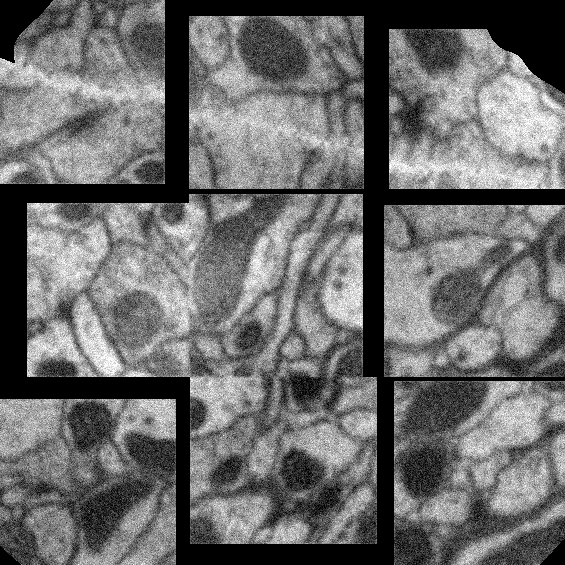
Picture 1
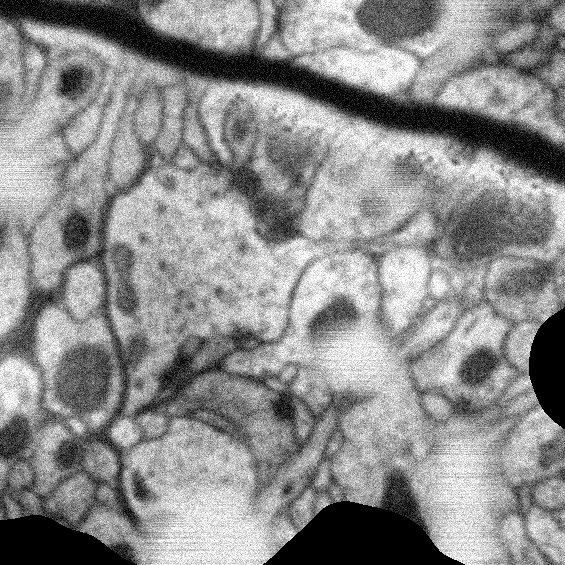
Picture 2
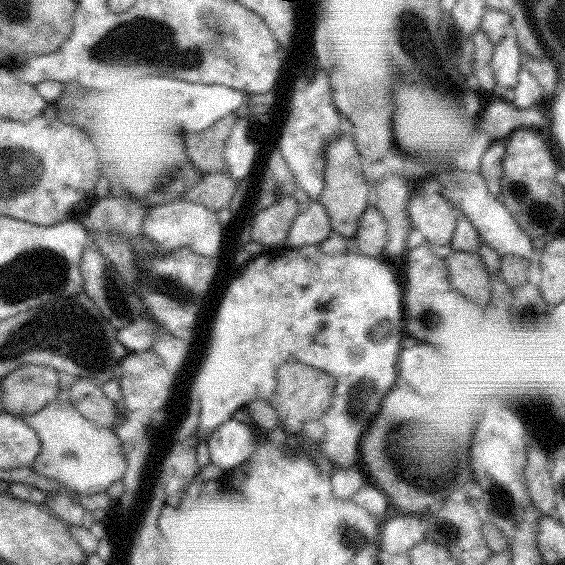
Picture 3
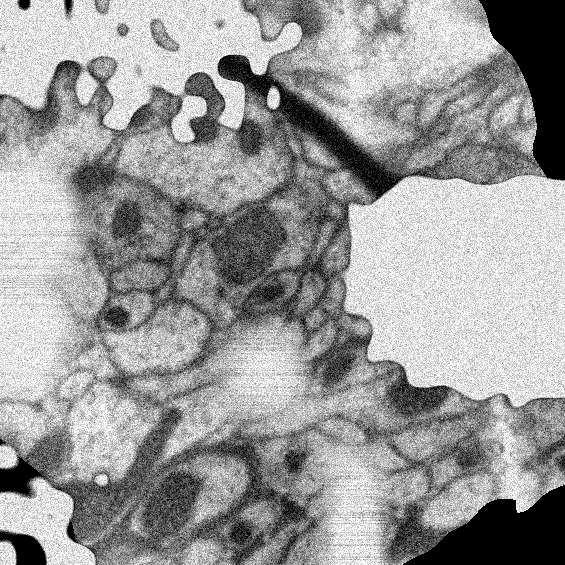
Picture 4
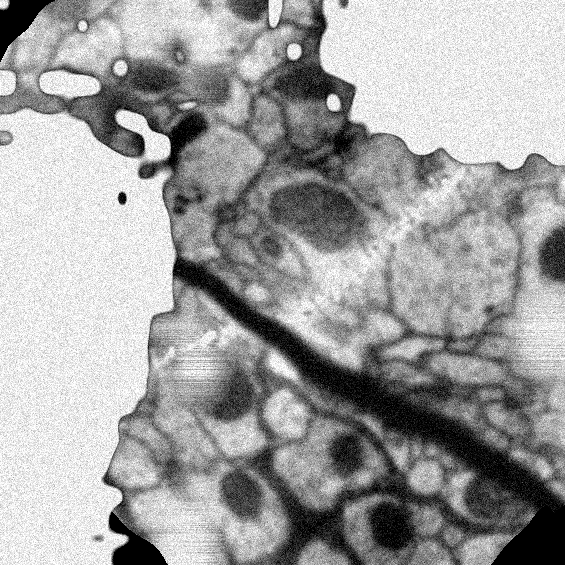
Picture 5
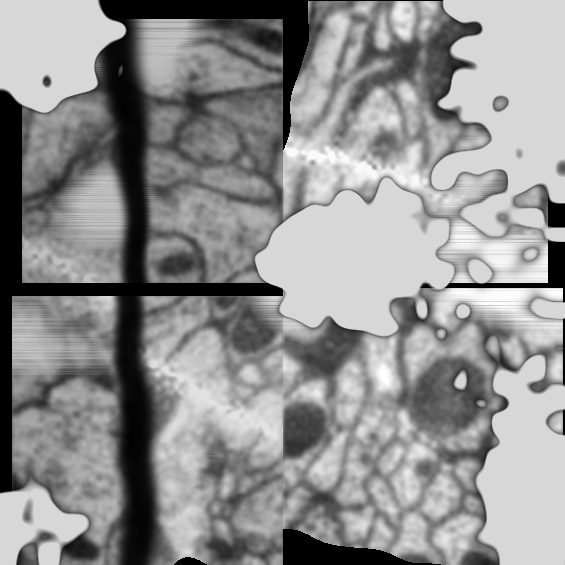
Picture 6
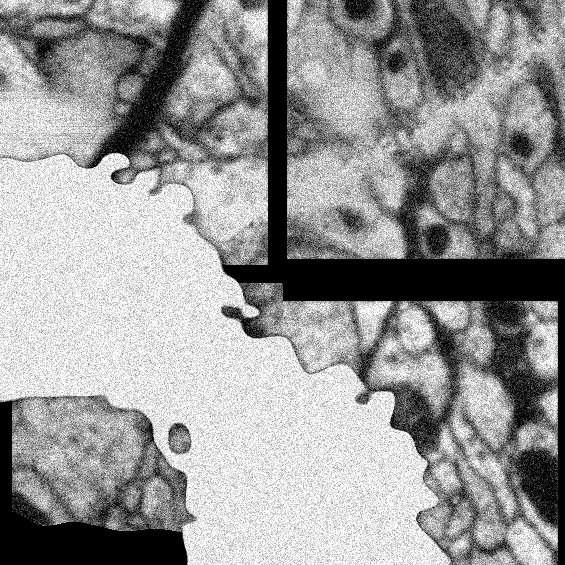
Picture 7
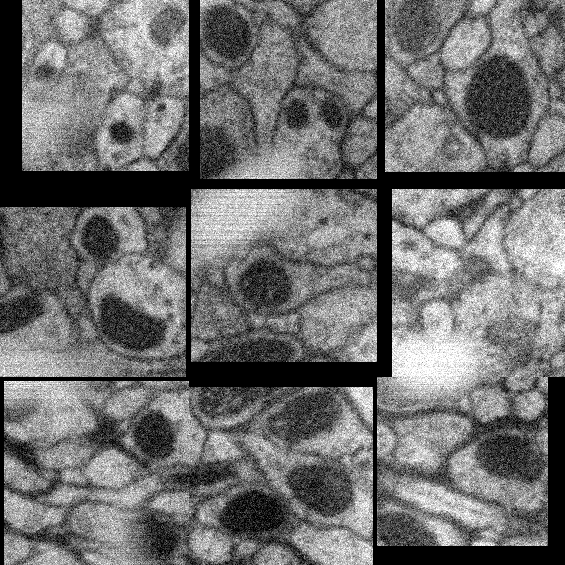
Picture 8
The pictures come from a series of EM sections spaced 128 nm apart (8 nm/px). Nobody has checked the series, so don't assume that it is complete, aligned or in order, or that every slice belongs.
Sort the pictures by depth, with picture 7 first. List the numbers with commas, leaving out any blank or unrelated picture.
7, 6, 3, 2, 4, 5, 1, 8

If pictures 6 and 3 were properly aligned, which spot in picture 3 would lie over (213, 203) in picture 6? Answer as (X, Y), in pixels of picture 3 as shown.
(157, 229)

